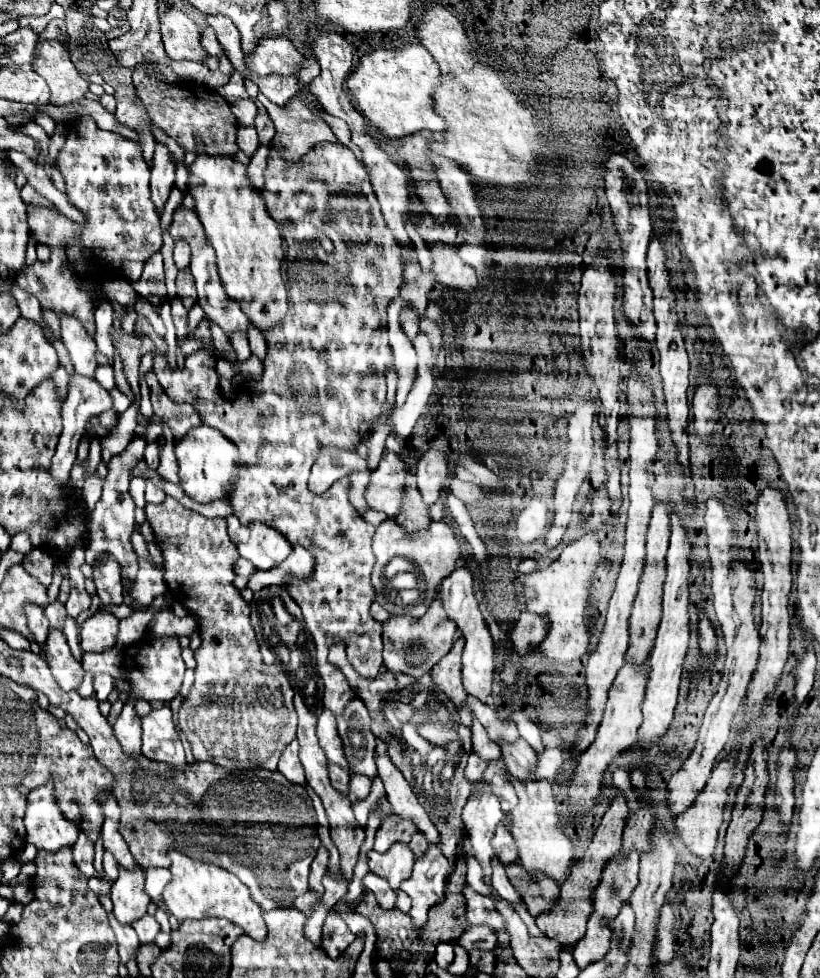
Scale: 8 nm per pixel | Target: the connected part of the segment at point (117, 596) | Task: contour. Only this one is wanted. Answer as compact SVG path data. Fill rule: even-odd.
M111 556L103 558L101 564L93 568L93 580L97 584L97 594L103 604L121 604L123 602L121 566Z

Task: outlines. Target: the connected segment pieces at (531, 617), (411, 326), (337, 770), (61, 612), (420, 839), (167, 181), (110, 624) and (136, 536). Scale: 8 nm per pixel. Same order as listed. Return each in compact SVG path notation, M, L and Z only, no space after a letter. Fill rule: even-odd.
M521 612L519 620L513 626L511 638L509 638L513 644L513 650L519 656L525 656L531 650L531 646L537 646L545 638L545 632L547 632L545 622L547 620L543 616L537 616L531 612Z
M403 310L401 312L401 320L403 320L403 328L405 328L405 334L409 338L415 338L417 332L419 332L419 322L415 318L415 314L411 310Z
M329 764L329 780L333 784L333 788L337 788L339 792L347 792L347 784L349 784L349 774L347 770L343 770L337 764Z
M51 602L45 608L45 616L51 622L51 628L61 630L63 628L63 620L65 620L65 606L61 602Z
M417 832L409 842L409 847L417 858L421 858L429 850L431 842L428 842L422 833Z
M155 144L155 158L151 170L151 200L157 214L163 214L169 194L175 186L175 168L169 158L169 150L163 144Z
M95 614L79 630L83 652L103 652L115 646L119 620L113 614Z
M134 531L131 536L131 542L135 552L139 557L142 557L149 561L151 564L154 564L152 558L150 558L147 543L145 542L141 533Z

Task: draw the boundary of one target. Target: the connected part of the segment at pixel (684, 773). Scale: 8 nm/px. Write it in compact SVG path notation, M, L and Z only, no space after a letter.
M715 498L707 502L705 524L707 524L705 526L705 532L709 536L707 548L709 548L711 572L713 572L713 580L711 580L711 588L713 588L713 596L715 596L713 604L715 604L715 612L717 612L717 620L721 624L723 636L725 636L727 660L725 660L725 672L723 672L723 678L719 684L719 692L713 696L713 700L707 706L703 726L699 732L699 740L697 740L691 756L681 766L681 770L677 770L671 776L671 780L667 782L667 790L669 790L667 806L669 806L673 818L683 814L683 810L687 810L695 802L699 790L703 790L703 786L707 784L707 778L711 776L711 770L713 770L719 754L725 750L733 716L737 714L739 706L745 700L747 684L751 682L751 676L757 668L757 656L759 656L759 632L753 622L753 600L755 600L753 572L745 564L733 560L733 556L741 554L739 550L731 548L731 542L737 538L737 532L733 530L733 522L727 518L725 508Z

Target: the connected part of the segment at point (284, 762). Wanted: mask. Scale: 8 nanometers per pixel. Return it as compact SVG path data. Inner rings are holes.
M293 740L281 754L281 760L279 760L279 768L277 768L283 776L285 774L297 774L293 778L289 778L291 782L295 784L305 784L305 774L303 774L303 766L299 762L299 744L297 740Z

